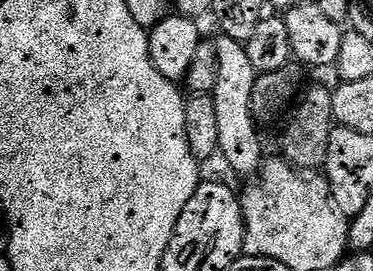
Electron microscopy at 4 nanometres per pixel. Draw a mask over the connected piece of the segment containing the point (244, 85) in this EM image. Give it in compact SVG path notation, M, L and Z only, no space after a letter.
M219 37L214 40L217 45L217 85L209 92L213 97L213 105L217 112L217 141L219 142L218 154L239 175L255 175L263 163L263 139L255 128L257 118L253 109L253 87L257 72L249 61L246 46L237 40Z

